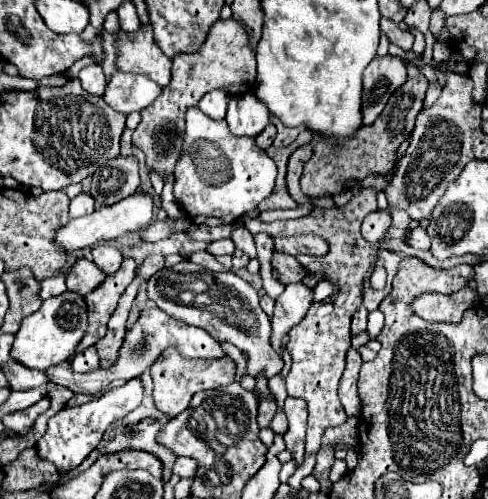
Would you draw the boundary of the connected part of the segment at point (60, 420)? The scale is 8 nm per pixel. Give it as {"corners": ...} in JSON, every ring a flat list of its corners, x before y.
{"corners":[[133,379,133,381,127,381,123,387,107,391,99,399,93,399,79,407,61,409,55,417,51,417,47,433,37,441,37,447,35,447,37,455,41,459,53,463,59,473,67,473,67,471,75,469,97,447,105,429,113,421,117,421,117,419,125,417,129,411,133,411,133,407,137,407,137,403,141,403,141,397,143,397,141,381]]}

